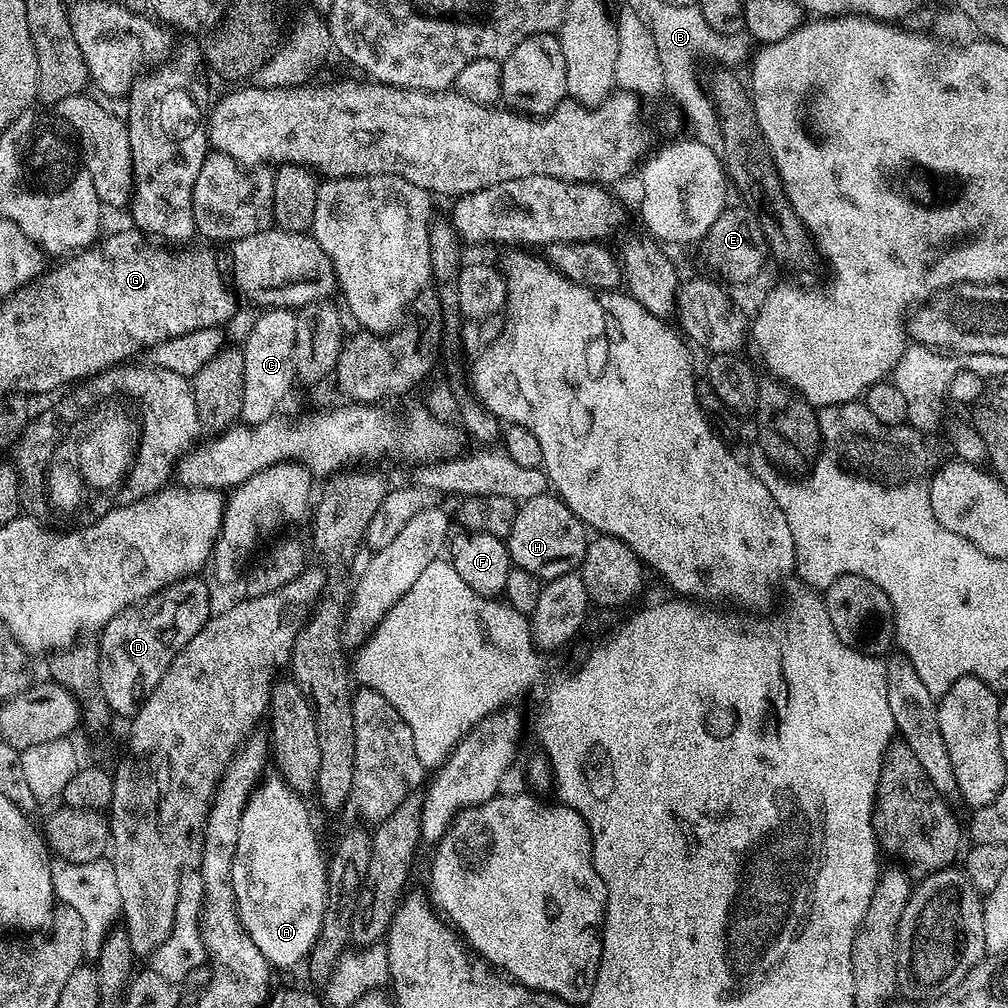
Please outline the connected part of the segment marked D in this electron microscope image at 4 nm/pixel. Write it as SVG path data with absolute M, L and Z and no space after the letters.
M188 576L184 580L178 580L166 586L161 592L155 592L149 600L142 600L131 608L122 610L110 622L99 629L98 643L100 645L100 661L98 662L98 674L100 675L100 689L106 698L109 709L125 718L136 715L141 704L158 682L162 682L162 674L174 662L174 658L202 630L202 626L213 615L212 600L208 597L208 588L196 576Z

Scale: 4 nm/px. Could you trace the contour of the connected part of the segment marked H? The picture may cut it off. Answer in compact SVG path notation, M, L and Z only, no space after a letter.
M545 494L523 501L517 507L514 526L506 537L508 557L515 567L530 570L541 582L558 578L567 572L576 572L586 558L590 539L589 529L555 494Z

